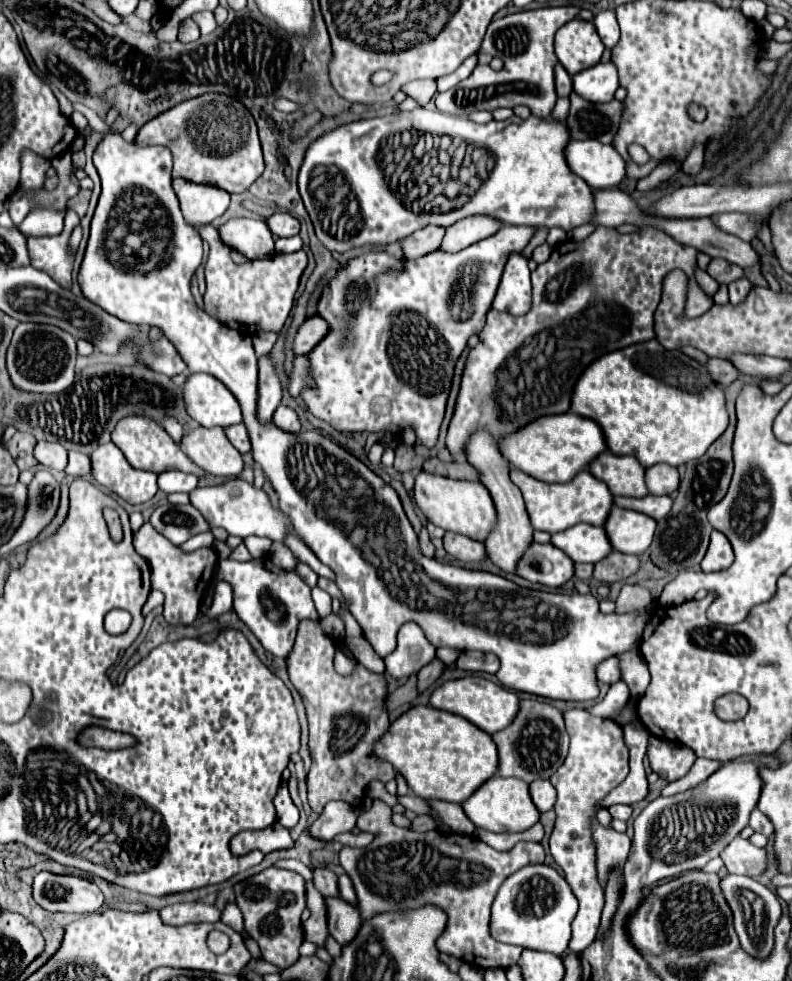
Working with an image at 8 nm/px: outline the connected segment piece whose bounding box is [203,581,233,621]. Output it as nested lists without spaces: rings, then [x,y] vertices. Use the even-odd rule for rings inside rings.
[[[217,581],[215,583],[215,597],[213,597],[213,605],[207,609],[207,613],[203,613],[209,621],[215,621],[219,615],[233,611],[233,589],[227,581]]]

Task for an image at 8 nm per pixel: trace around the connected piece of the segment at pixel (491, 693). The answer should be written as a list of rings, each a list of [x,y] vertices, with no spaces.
[[[463,677],[455,681],[447,681],[441,687],[437,687],[431,695],[431,705],[441,711],[449,711],[455,715],[465,717],[479,729],[487,731],[489,735],[505,729],[511,725],[511,721],[517,717],[519,711],[519,695],[511,689],[505,689],[503,685],[497,685],[483,677]]]

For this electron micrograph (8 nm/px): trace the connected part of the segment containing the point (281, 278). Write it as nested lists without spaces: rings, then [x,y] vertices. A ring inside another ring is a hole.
[[[211,223],[193,227],[203,241],[209,243],[209,259],[205,265],[205,311],[219,323],[237,329],[243,335],[255,335],[259,331],[281,333],[295,299],[299,277],[307,267],[305,251],[295,253],[275,253],[267,259],[247,261],[243,265],[233,263],[229,247],[219,237],[217,227]]]

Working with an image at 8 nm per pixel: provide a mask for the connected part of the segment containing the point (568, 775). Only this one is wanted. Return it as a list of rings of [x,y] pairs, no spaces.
[[[571,709],[565,711],[565,725],[571,737],[571,745],[565,763],[551,775],[551,783],[557,789],[557,821],[549,845],[555,863],[563,869],[567,883],[579,899],[579,913],[573,921],[573,937],[569,949],[573,953],[581,953],[589,943],[595,941],[597,929],[601,925],[601,911],[605,905],[605,889],[599,885],[597,877],[591,821],[597,817],[603,797],[607,797],[607,793],[623,783],[629,775],[629,749],[625,745],[623,729],[613,719],[595,717],[585,709]]]

